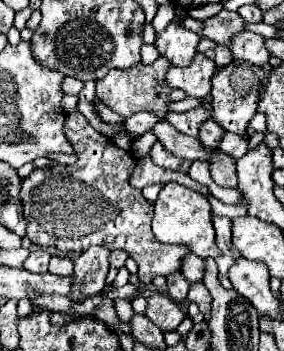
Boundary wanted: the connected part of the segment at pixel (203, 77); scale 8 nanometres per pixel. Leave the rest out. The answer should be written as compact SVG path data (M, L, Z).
M197 53L187 67L169 67L165 81L173 89L183 89L189 97L207 97L211 91L211 77L215 75L215 63L203 53Z

